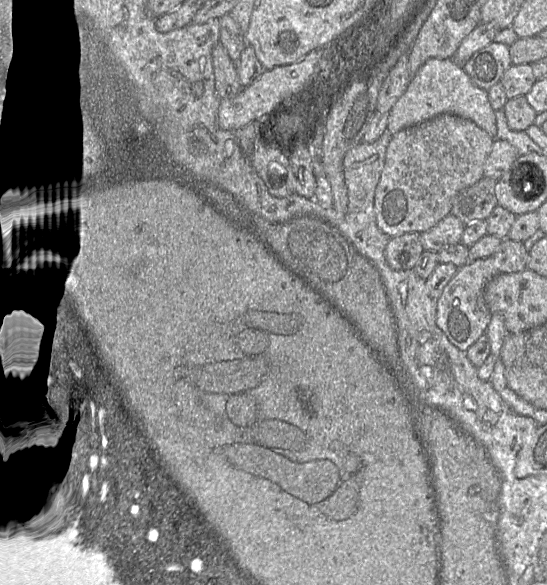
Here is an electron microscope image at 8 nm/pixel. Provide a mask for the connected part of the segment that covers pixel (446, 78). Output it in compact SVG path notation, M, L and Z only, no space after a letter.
M431 58L420 67L404 94L391 108L387 129L395 134L403 128L445 113L473 121L496 139L496 115L489 103L487 91L476 86L462 68L462 64L453 59Z

